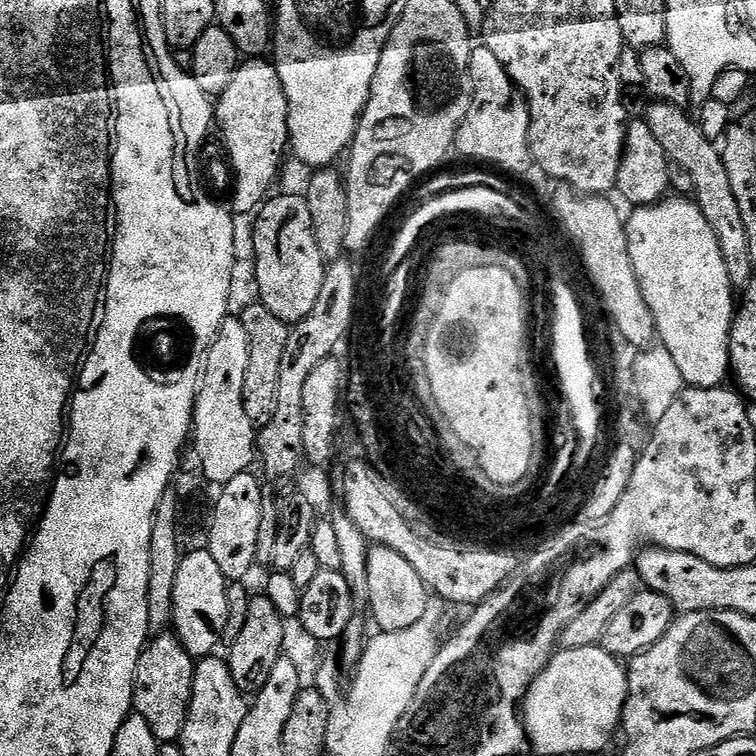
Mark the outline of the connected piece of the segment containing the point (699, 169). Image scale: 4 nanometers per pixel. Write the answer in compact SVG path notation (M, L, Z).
M661 100L649 103L642 119L648 123L654 138L658 138L669 161L677 163L694 178L694 203L699 206L722 246L726 262L726 274L730 274L733 289L743 290L754 279L754 261L750 258L750 238L746 238L746 222L742 222L742 210L738 210L738 198L730 186L730 174L726 174L721 149L702 134L699 123L688 117L685 109Z

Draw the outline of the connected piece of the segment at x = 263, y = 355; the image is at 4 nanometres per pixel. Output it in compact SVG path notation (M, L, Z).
M259 302L248 304L238 318L250 338L250 366L246 366L246 386L242 386L242 402L246 406L246 418L257 429L270 426L274 413L278 411L278 377L282 371L282 358L286 354L286 342L290 325L282 322L266 306Z

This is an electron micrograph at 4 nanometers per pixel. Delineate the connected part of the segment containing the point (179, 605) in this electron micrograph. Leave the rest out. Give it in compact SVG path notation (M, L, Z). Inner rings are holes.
M185 551L181 555L180 565L178 566L178 578L174 578L174 610L172 611L171 627L174 629L174 635L182 642L184 649L194 658L213 655L217 651L216 647L221 647L221 636L223 634L223 628L227 624L229 613L229 583L229 580L222 574L222 569L218 567L218 562L214 562L214 558L208 551Z

